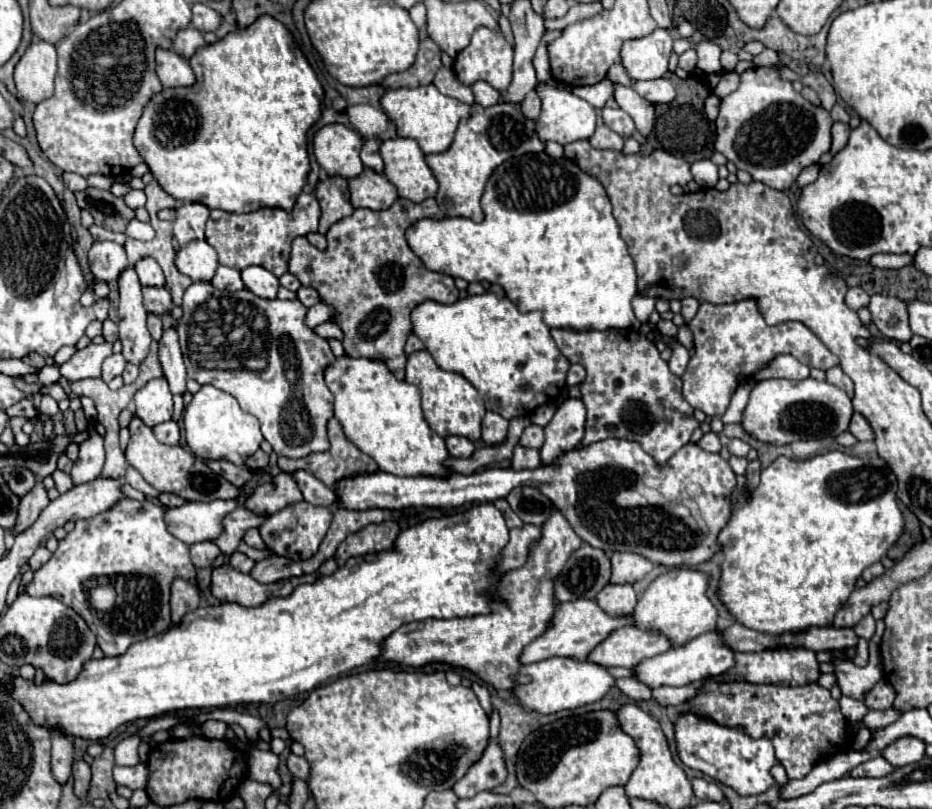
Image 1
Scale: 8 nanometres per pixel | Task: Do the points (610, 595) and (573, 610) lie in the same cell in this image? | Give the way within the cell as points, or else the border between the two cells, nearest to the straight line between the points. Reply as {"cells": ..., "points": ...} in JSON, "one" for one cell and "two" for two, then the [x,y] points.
{"cells":"two","points":[[594,600],[602,608],[602,611],[605,611],[608,615],[611,615],[612,617],[632,616]]}

